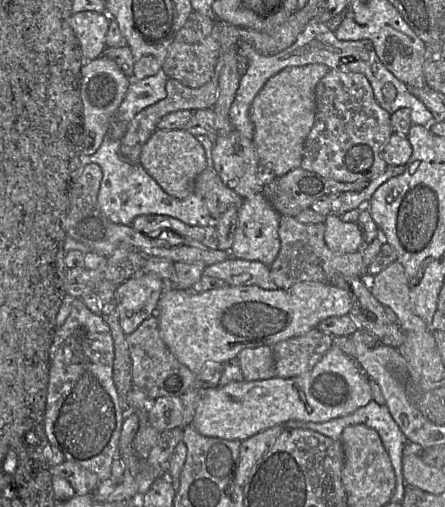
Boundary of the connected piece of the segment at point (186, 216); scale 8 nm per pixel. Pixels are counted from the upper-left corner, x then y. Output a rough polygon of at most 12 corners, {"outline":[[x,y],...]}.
{"outline":[[107,136],[83,170],[102,170],[97,203],[131,226],[141,215],[213,223],[202,198],[168,195]]}

